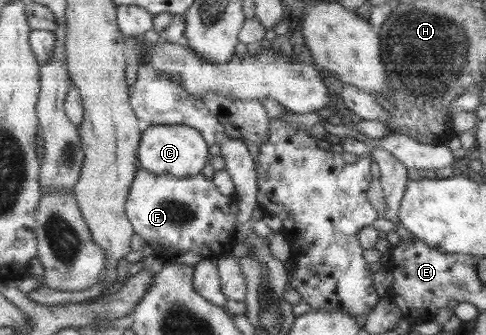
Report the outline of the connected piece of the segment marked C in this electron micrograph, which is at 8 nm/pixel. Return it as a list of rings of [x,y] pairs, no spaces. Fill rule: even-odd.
[[[149,125],[144,128],[137,158],[140,167],[152,173],[189,177],[200,175],[208,165],[210,145],[202,133],[190,125]]]

